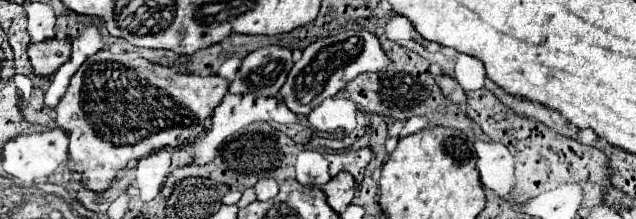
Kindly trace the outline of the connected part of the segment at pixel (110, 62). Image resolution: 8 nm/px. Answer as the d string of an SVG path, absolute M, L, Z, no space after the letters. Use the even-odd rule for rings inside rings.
M100 50L90 56L72 76L66 94L56 106L56 124L70 138L68 156L76 172L80 174L84 188L92 192L104 192L118 178L118 170L126 168L130 162L138 162L140 158L166 146L178 148L190 138L202 134L206 130L204 122L212 118L216 106L222 102L226 92L228 80L220 76L182 74L174 68L152 64L148 60L140 60L136 66L126 66L118 62L116 54L112 54L110 50Z

